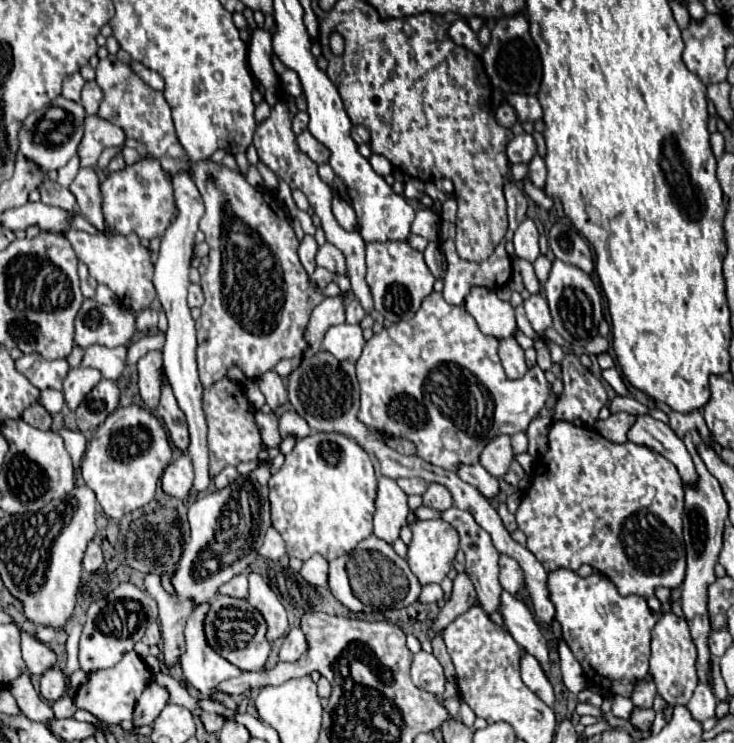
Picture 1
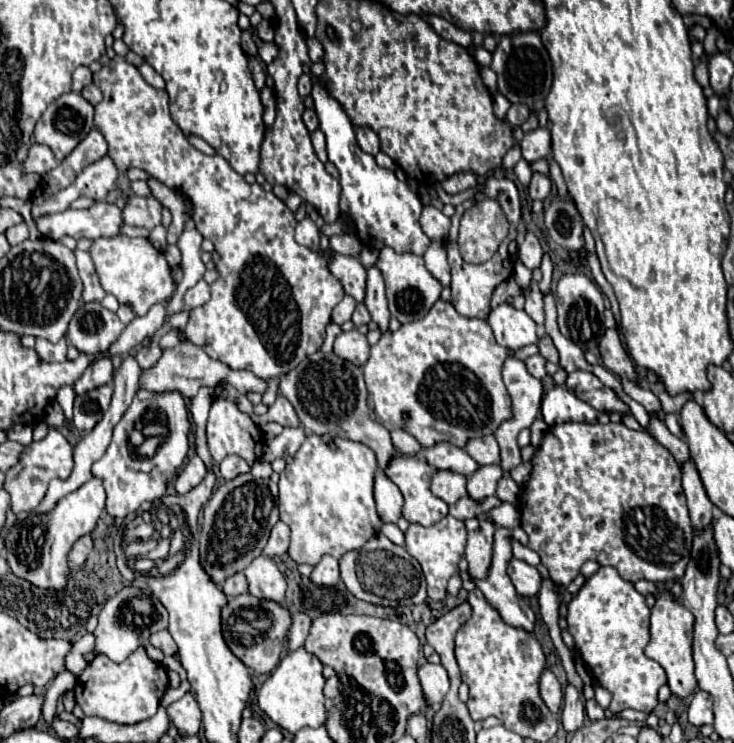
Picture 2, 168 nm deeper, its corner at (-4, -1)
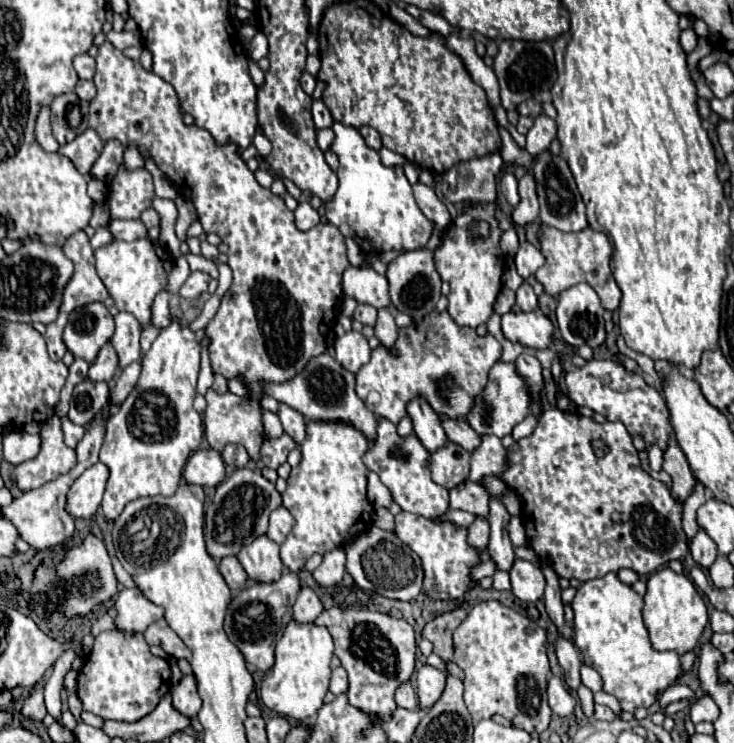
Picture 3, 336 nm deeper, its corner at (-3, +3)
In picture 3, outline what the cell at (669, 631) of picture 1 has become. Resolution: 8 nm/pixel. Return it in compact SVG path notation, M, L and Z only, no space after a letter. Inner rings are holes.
M661 567L647 579L647 591L643 595L643 619L649 629L653 647L659 651L671 649L679 655L697 645L709 621L705 603L695 589L695 583L687 575L675 573L671 567Z

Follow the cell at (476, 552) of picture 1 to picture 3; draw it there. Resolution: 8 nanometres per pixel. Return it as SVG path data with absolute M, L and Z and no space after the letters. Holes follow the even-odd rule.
M475 517L475 521L469 525L469 543L483 551L487 541L489 541L489 521L485 517Z

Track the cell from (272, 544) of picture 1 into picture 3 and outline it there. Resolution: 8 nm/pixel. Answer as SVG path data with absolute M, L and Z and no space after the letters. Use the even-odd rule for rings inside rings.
M281 505L281 507L277 507L273 513L271 513L271 517L269 517L269 531L267 531L267 535L275 541L275 543L283 543L285 541L285 537L289 535L289 531L293 529L293 525L295 525L295 519L293 519L293 515Z

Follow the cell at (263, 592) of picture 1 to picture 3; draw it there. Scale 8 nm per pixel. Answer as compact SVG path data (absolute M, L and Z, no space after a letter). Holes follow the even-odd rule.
M259 535L249 545L245 545L239 555L239 563L247 571L249 579L253 581L275 581L281 571L281 559L279 559L279 545L271 541L267 535Z

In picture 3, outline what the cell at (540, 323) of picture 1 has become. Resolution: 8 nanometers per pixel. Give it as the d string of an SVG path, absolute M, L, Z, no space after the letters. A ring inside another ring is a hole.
M523 283L517 291L515 291L515 305L521 311L535 311L537 305L537 295L533 293L533 287L529 283Z

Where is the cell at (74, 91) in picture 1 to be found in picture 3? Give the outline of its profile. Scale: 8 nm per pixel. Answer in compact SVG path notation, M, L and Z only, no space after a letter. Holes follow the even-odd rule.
M89 53L77 55L73 59L73 67L81 79L93 79L93 75L95 75L95 59Z

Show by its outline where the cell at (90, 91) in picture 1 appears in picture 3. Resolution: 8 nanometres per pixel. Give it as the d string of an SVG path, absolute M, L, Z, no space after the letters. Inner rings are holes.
M79 81L77 83L77 87L75 87L75 93L83 99L83 101L91 101L93 97L95 97L95 85L93 85L93 81Z

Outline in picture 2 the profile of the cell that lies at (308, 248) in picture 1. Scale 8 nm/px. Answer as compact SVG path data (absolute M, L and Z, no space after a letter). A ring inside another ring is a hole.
M310 217L302 219L296 227L296 241L300 245L306 245L308 249L316 251L318 245L320 245L320 233L318 233L318 227L314 225L314 221Z

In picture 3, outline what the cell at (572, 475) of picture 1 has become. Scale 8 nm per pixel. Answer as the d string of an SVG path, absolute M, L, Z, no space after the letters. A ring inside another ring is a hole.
M547 409L539 415L539 423L529 437L519 439L513 447L505 449L505 461L507 467L501 479L523 497L521 519L527 529L527 541L537 555L549 555L559 577L575 577L585 583L623 567L629 567L639 575L649 575L661 565L685 557L687 537L681 529L683 507L671 497L671 491L661 481L655 481L641 469L639 453L625 425L609 421L595 423L579 413ZM593 439L607 443L609 451L603 459L593 453Z

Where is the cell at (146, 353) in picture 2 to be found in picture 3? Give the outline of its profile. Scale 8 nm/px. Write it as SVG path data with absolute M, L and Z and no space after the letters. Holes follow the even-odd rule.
M153 325L143 327L143 331L141 331L141 351L143 353L145 353L145 349L149 349L149 345L153 343L153 337L157 337L157 333L159 333L159 329Z

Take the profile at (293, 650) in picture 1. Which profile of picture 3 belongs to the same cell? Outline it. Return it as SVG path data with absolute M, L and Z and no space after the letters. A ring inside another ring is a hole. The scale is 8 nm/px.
M301 587L299 595L297 595L297 601L293 605L295 621L311 623L321 615L321 611L323 611L323 605L321 605L317 593L311 587Z

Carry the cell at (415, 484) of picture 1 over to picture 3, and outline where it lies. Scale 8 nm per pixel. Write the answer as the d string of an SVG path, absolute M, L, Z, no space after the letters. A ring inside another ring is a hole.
M389 419L377 421L377 437L371 441L369 451L363 455L363 463L369 471L377 473L383 485L391 491L393 501L409 513L423 515L427 519L437 517L437 513L445 513L449 509L449 489L433 483L429 471L429 451L417 439L417 435L399 437L397 425Z

